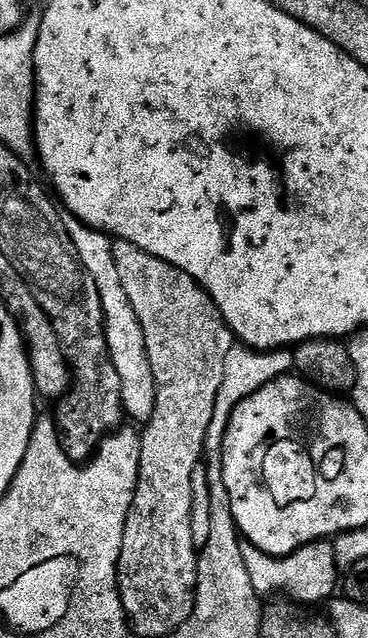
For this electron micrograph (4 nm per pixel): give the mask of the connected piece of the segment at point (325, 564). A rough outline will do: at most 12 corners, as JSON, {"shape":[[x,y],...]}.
{"shape":[[331,541],[272,558],[247,542],[242,560],[259,596],[318,604],[342,574]]}

